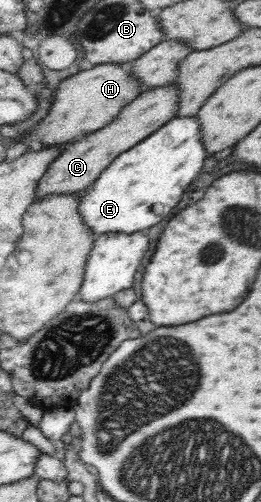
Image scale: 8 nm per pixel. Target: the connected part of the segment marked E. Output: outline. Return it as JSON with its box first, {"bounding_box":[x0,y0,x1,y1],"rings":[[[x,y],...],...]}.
{"bounding_box":[80,117,209,236],"rings":[[[175,117],[133,148],[122,152],[103,170],[99,178],[85,190],[80,200],[81,216],[84,216],[85,222],[97,236],[107,232],[131,234],[131,232],[148,230],[161,222],[165,216],[169,216],[171,210],[181,202],[185,188],[199,176],[205,159],[209,156],[202,141],[201,123],[198,117]]]}

